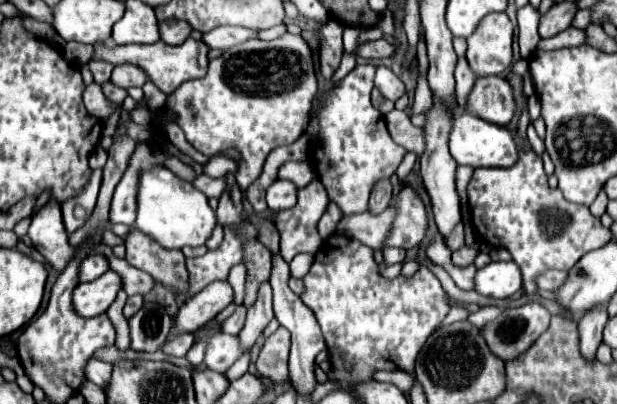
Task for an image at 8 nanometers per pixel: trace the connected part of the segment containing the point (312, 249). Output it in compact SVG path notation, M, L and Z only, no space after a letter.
M312 179L306 187L302 187L298 191L298 203L296 207L288 209L288 211L278 211L270 221L276 225L278 233L280 233L280 253L284 255L284 259L290 263L294 255L298 253L316 253L320 249L320 243L322 243L322 237L318 235L318 221L322 217L322 213L326 211L330 199L328 199L328 193L324 191L324 185L320 183L320 179Z

